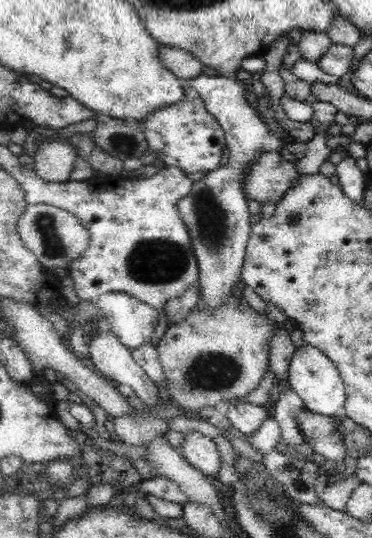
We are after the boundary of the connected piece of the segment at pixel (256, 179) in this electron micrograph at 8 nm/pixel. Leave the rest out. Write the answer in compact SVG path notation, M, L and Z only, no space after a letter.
M281 153L266 154L247 173L245 190L247 198L263 203L273 200L277 203L290 183L300 175L295 173L294 165L283 162Z

